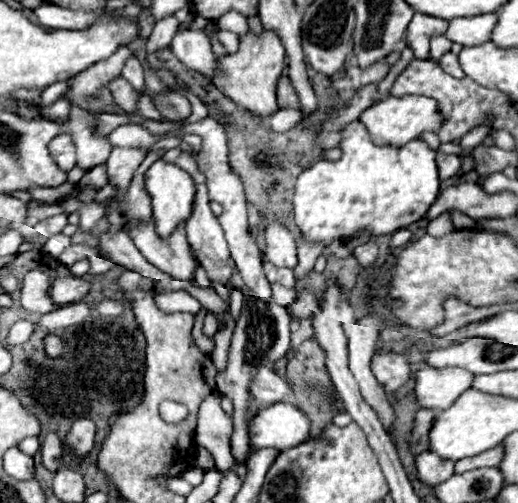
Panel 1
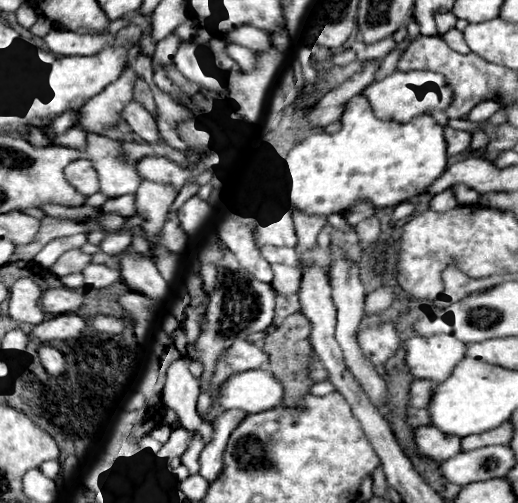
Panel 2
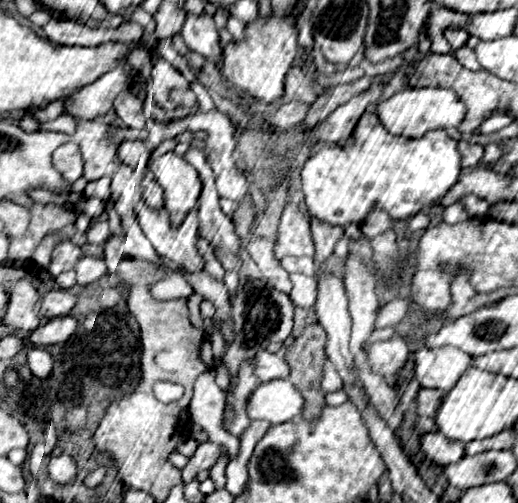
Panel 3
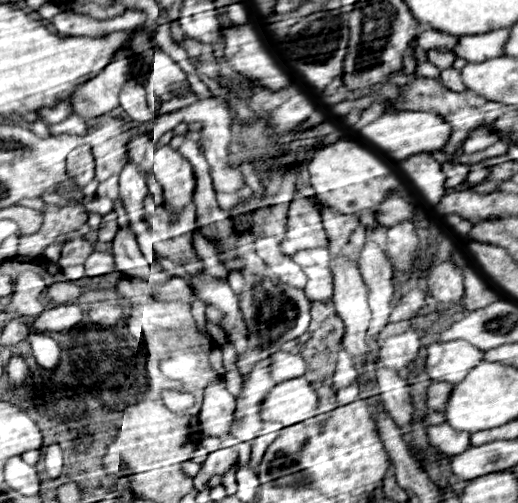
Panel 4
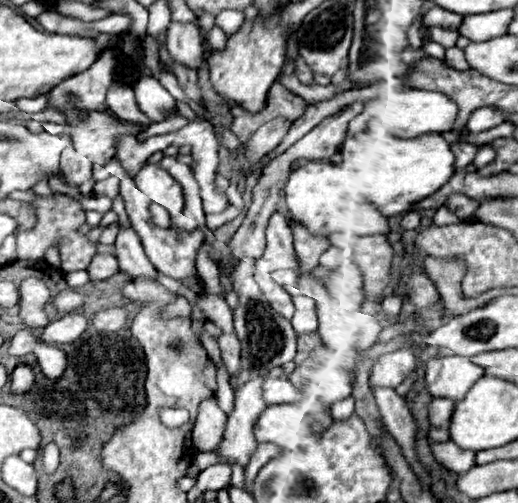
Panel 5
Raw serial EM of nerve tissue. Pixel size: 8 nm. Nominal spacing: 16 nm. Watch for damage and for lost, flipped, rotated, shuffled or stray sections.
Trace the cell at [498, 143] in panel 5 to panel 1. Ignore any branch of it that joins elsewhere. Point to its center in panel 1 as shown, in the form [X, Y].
[488, 160]

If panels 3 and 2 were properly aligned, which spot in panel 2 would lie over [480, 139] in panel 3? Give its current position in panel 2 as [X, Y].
[468, 125]

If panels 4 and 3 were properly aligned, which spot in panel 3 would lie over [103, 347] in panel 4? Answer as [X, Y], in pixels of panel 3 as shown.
[103, 329]

